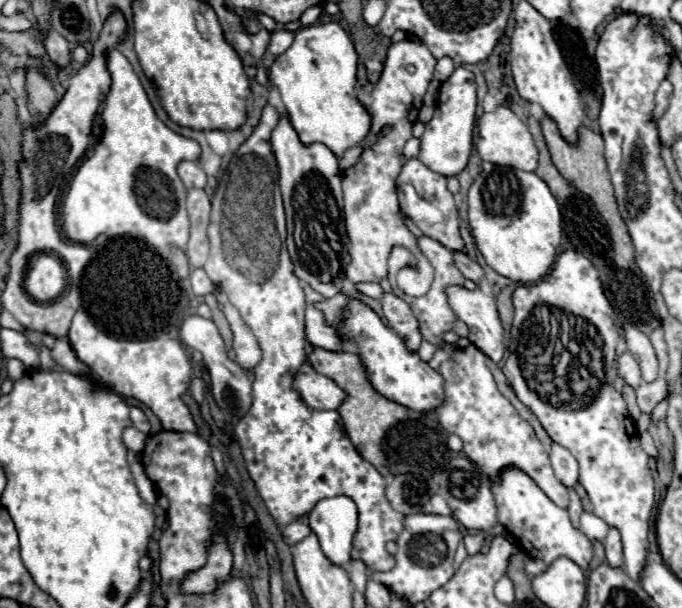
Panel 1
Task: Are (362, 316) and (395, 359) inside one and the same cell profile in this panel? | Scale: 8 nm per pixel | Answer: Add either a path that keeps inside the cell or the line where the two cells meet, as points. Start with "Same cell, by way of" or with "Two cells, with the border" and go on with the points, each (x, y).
Same cell, by way of (382, 344), (392, 360)

